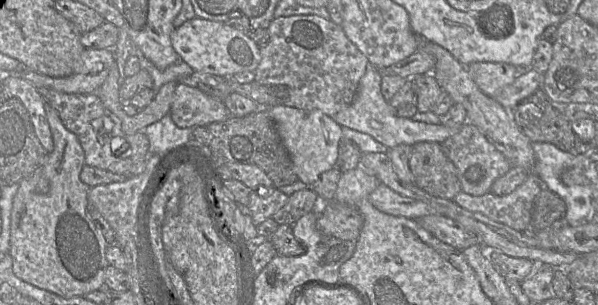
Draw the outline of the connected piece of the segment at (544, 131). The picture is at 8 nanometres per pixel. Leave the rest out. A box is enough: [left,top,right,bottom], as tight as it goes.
[511,88,576,152]

